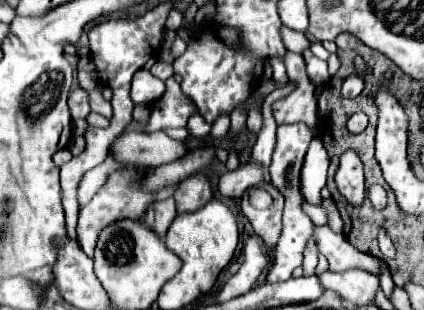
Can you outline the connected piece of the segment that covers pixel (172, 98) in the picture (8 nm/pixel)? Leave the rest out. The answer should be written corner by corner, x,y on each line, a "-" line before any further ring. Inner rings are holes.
173,77
165,81
165,94
155,102
151,108
149,120
143,122
131,122
125,130
133,132
159,132
167,128
185,128
187,118
195,112
193,102
181,92
180,84

